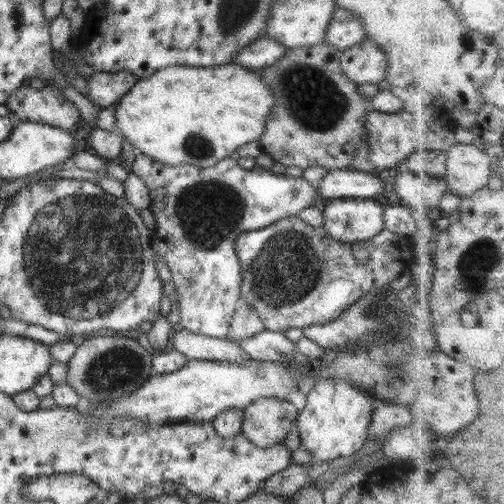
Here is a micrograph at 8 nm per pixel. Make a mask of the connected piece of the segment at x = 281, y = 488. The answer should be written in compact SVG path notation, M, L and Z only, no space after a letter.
M289 464L282 471L268 476L261 491L279 497L291 497L304 484L311 483L308 472L297 464Z

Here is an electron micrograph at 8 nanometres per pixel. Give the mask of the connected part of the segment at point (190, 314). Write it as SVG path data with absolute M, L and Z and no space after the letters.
M137 153L130 170L148 188L148 209L155 219L151 247L167 266L175 287L179 311L177 327L209 338L227 338L234 310L240 302L241 274L239 259L233 248L235 239L241 233L261 230L283 218L296 217L307 207L313 207L319 198L316 188L303 177L276 175L260 167L243 169L230 157L222 158L213 166L199 168L187 164L169 166Z

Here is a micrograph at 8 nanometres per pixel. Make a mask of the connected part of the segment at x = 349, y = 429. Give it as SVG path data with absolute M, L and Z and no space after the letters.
M330 377L314 379L314 385L306 395L305 406L297 413L294 424L301 448L311 454L312 463L329 463L333 458L353 456L364 445L372 400L370 392L355 388L344 380Z

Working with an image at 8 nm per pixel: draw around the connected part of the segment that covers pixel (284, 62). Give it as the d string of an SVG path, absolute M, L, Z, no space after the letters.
M323 42L313 45L297 47L294 49L285 49L281 58L278 58L274 63L269 66L256 69L256 73L263 84L267 84L267 88L271 91L271 96L274 98L273 106L270 113L267 114L264 122L264 131L258 138L258 144L261 151L269 154L274 162L279 162L284 167L297 166L297 168L305 169L308 166L322 166L326 171L339 170L349 168L352 156L356 146L364 143L364 130L362 129L362 118L367 110L365 99L357 92L357 87L354 82L351 82L342 72L339 66L339 57L341 51L337 50L334 46L329 46Z

